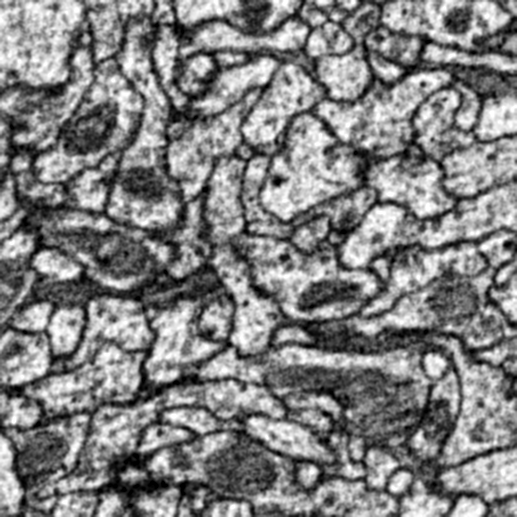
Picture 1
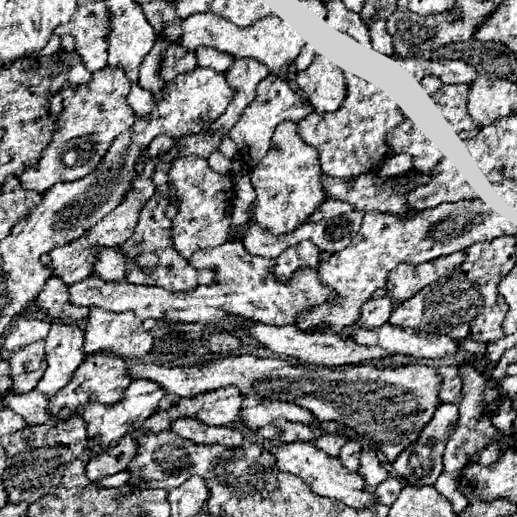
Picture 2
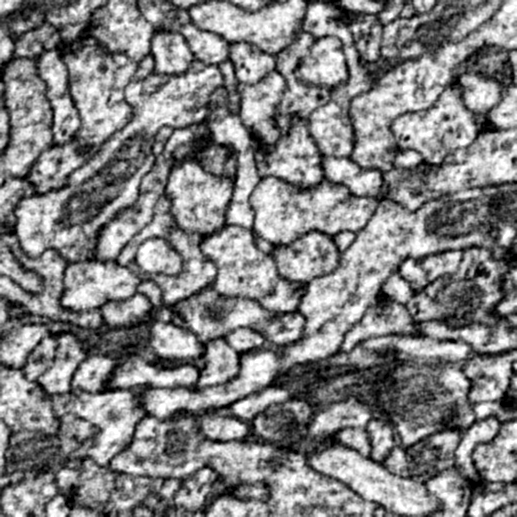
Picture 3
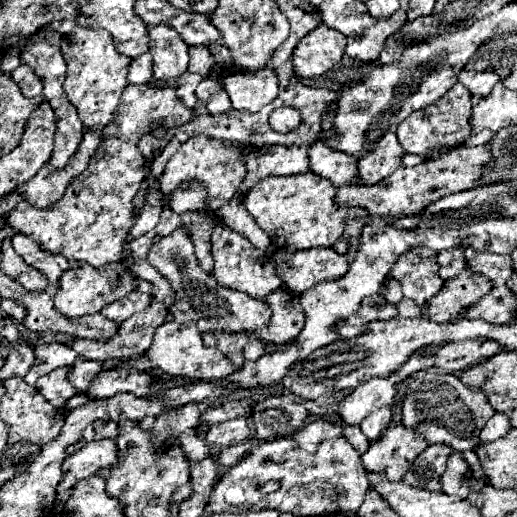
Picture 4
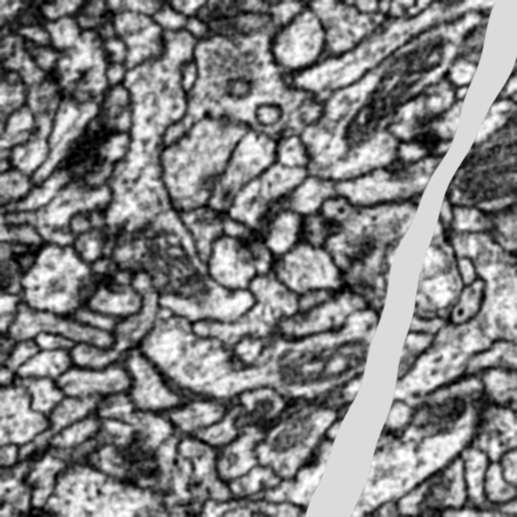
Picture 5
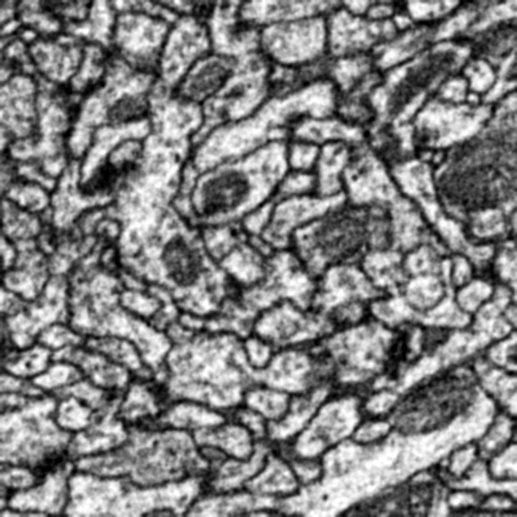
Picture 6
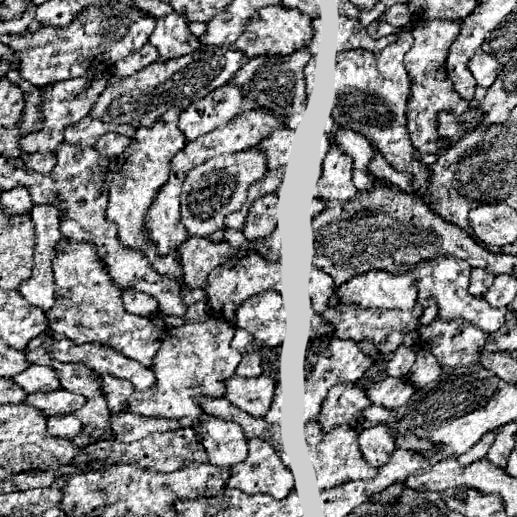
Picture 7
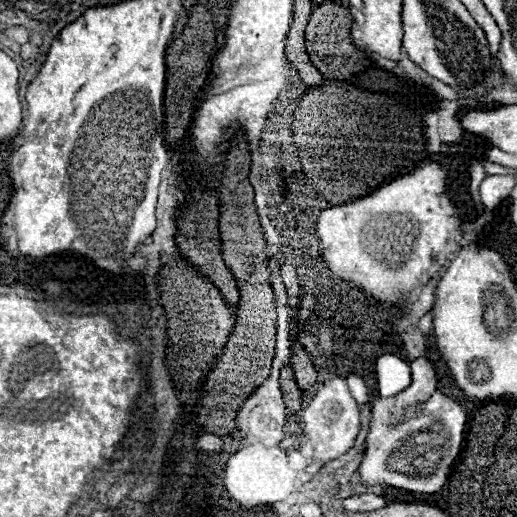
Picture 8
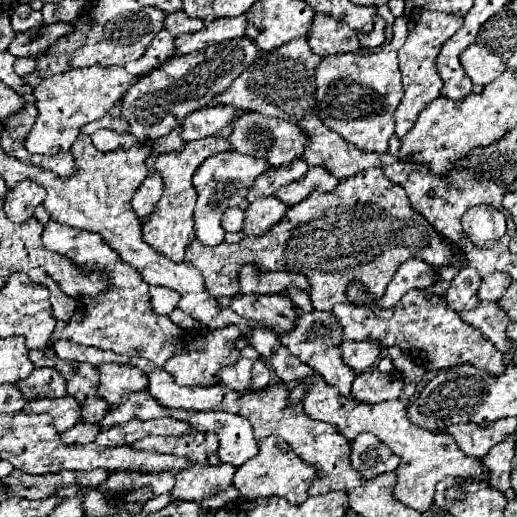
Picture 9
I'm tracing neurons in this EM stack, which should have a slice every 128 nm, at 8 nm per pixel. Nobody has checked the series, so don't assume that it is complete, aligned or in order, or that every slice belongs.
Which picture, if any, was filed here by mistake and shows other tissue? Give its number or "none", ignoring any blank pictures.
8

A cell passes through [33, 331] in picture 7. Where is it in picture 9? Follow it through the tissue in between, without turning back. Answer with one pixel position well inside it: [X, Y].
[23, 308]

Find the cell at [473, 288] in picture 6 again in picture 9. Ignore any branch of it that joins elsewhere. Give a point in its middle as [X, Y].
[491, 289]

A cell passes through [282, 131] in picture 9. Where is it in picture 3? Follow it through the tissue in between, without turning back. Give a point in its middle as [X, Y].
[363, 183]

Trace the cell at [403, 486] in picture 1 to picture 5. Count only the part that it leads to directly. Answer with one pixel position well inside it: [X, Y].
[444, 425]

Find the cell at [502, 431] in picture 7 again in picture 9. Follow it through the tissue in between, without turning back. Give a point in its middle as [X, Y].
[499, 461]

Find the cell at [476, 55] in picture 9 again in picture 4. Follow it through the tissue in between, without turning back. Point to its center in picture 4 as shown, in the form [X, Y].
[481, 83]

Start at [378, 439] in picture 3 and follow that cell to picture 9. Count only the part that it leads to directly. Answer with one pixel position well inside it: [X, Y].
[370, 387]

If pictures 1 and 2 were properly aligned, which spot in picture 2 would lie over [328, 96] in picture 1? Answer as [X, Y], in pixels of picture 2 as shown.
[318, 108]

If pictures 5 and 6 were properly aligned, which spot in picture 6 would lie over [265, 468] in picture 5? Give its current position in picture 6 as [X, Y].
[279, 473]

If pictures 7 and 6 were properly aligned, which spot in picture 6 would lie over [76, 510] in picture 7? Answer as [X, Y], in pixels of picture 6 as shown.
[89, 510]

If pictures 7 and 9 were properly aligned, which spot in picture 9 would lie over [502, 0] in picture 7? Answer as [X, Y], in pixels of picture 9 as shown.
[497, 0]

